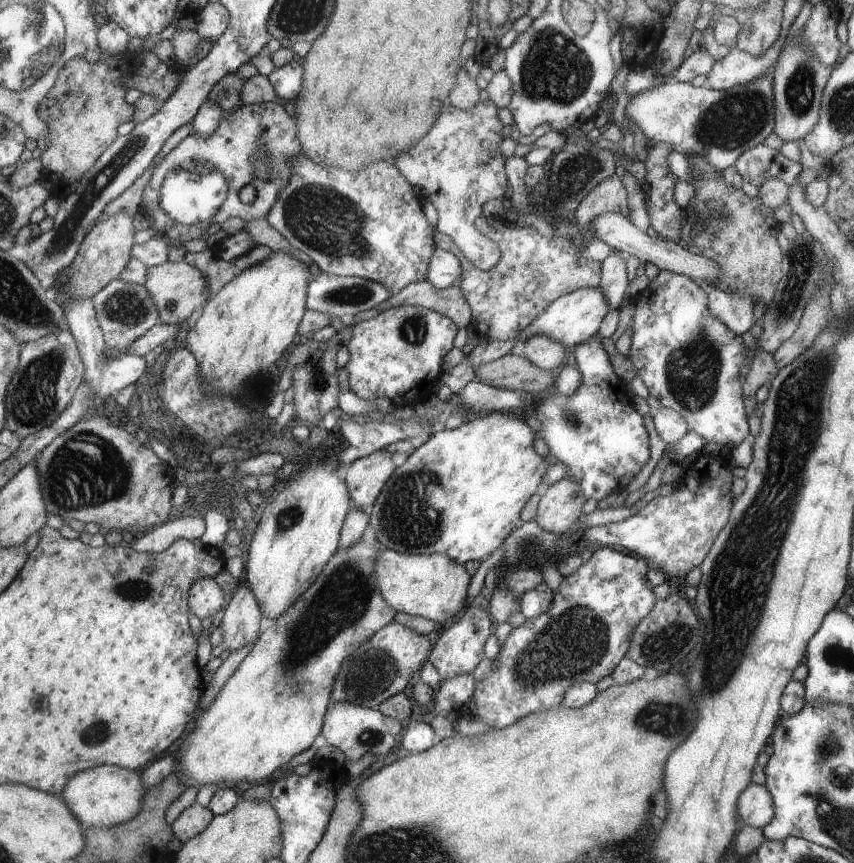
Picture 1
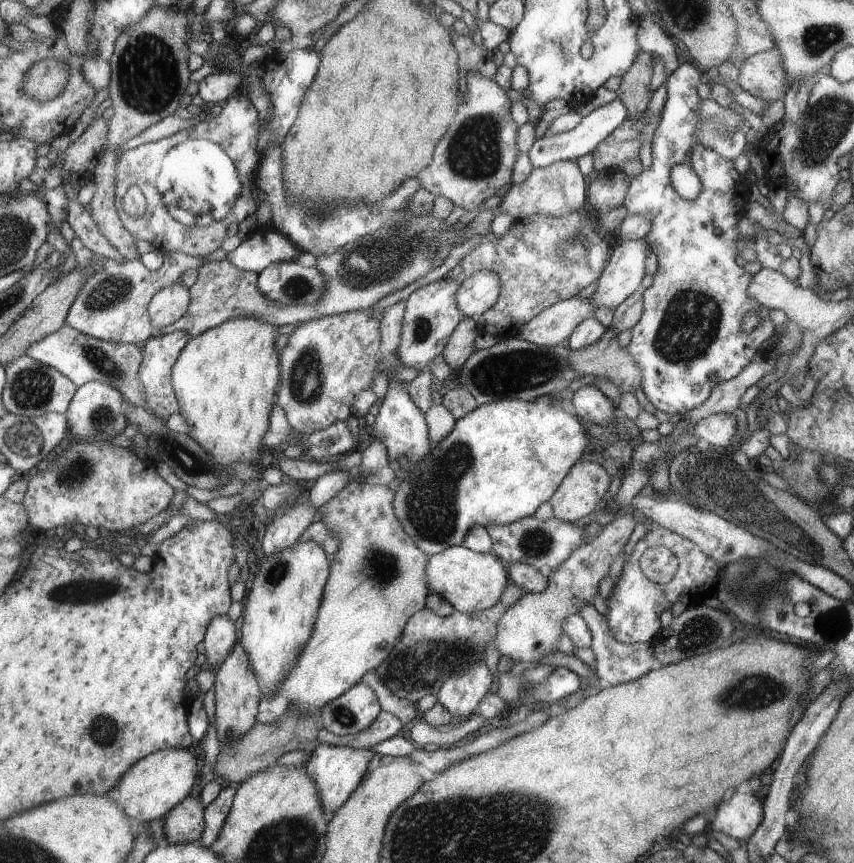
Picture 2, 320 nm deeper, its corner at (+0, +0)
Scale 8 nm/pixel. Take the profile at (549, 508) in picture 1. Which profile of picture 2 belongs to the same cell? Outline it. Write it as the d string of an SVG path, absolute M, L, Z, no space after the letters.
M591 461L579 462L574 466L563 484L559 486L559 490L551 497L548 504L553 506L555 516L560 521L572 522L578 520L582 516L588 516L592 510L596 510L596 506L602 502L604 494L608 492L608 484L613 476L610 472L604 470L600 463Z

